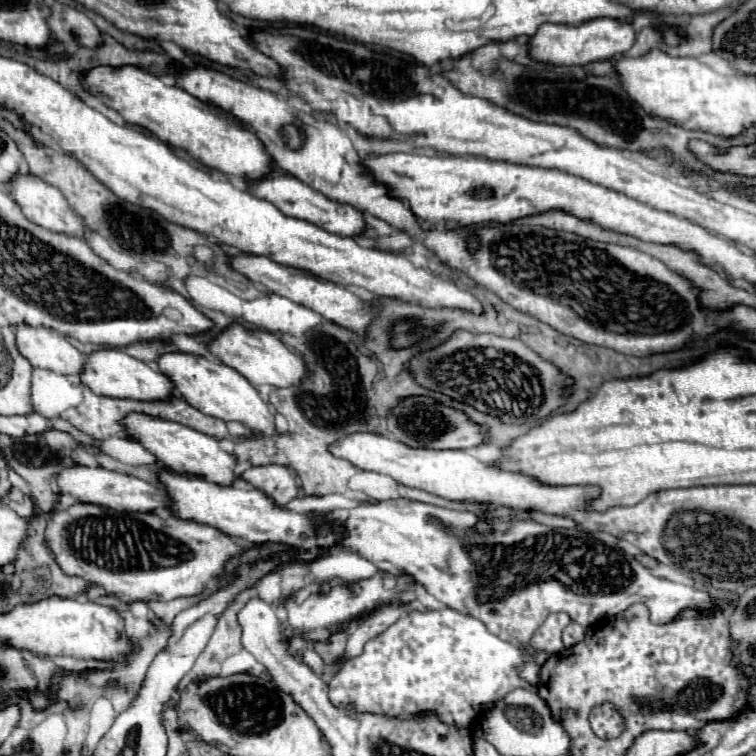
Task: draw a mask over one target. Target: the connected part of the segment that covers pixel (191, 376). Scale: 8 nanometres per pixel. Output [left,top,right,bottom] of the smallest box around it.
[158,352,276,436]

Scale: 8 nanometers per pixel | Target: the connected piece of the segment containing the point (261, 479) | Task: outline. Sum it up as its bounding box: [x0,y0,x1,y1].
[240,466,298,506]

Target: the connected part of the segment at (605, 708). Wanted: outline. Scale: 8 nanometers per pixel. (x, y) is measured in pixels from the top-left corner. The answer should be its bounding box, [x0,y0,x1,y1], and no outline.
[590,702,624,738]

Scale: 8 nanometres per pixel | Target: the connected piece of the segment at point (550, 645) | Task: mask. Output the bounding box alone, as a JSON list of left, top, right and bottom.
[532,612,570,654]

